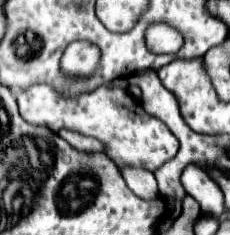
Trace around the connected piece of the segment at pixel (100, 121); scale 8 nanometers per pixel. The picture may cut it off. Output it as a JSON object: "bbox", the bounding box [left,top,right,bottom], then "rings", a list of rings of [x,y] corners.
{"bbox":[18,85,180,171],"rings":[[[32,85],[18,95],[20,115],[32,125],[46,125],[52,131],[60,131],[62,127],[98,137],[106,145],[106,155],[118,165],[132,165],[144,167],[148,171],[156,171],[162,163],[172,159],[178,153],[180,143],[176,141],[174,133],[158,119],[142,109],[140,117],[140,103],[128,95],[128,109],[126,109],[126,91],[98,87],[90,93],[80,93],[76,97],[64,97],[52,85]]]}

